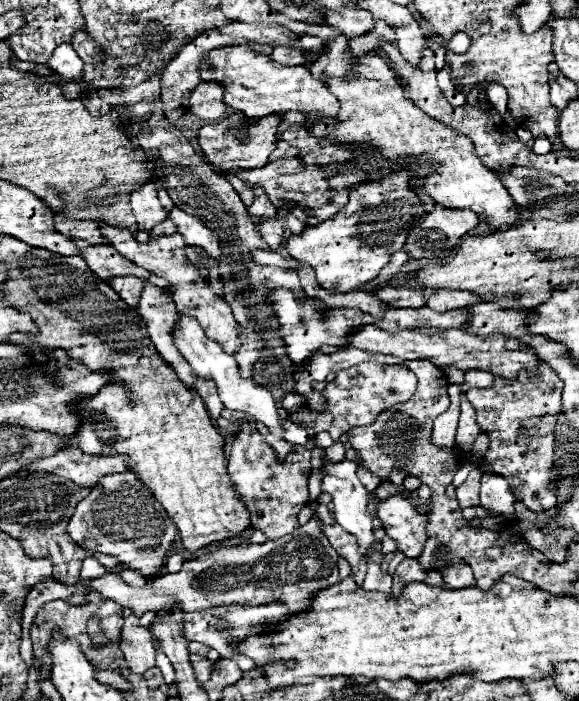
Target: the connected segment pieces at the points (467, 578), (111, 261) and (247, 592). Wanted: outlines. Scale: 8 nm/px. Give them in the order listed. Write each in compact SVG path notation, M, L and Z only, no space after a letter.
M462 560L460 562L454 562L450 564L454 568L454 572L446 572L446 586L456 590L456 588L466 588L466 586L474 586L476 580L472 576L472 568L468 568L468 564L464 564Z
M74 240L74 244L80 248L82 258L86 260L88 268L96 276L100 276L102 280L108 280L110 276L130 276L132 274L132 276L138 276L138 278L152 280L152 284L156 284L164 290L170 290L170 284L164 278L136 266L132 260L128 260L126 256L116 252L112 246L104 246L104 244L102 246L90 246L84 240Z
M314 516L306 526L300 526L296 532L268 540L264 544L244 544L236 548L220 548L216 552L210 552L196 560L186 560L182 564L182 570L176 574L164 574L150 582L146 582L142 588L128 586L120 574L106 572L104 576L96 580L82 580L74 586L56 582L52 578L36 584L32 592L28 594L26 606L24 606L24 620L22 620L22 632L30 636L30 626L34 622L34 616L38 608L52 600L66 600L72 604L82 604L86 600L86 594L82 588L90 586L98 594L102 594L108 600L118 602L120 606L132 608L136 616L142 616L144 612L162 612L170 610L174 604L180 604L184 612L202 612L214 606L260 606L268 602L282 602L290 606L292 612L302 610L310 604L310 598L332 584L338 582L338 554L330 546L324 532L320 532L320 520Z

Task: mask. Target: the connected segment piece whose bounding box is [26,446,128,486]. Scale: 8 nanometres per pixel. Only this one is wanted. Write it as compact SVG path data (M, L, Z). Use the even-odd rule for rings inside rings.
M66 446L60 452L32 462L28 472L48 472L72 480L78 486L94 486L106 474L124 472L126 456L84 454L78 446Z

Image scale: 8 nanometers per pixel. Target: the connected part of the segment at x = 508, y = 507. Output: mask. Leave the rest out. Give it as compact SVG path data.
M482 474L480 502L486 510L494 510L504 518L514 518L514 496L508 488L508 480L494 474Z

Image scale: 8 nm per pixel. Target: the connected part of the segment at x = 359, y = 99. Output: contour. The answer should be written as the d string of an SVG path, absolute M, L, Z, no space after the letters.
M368 52L356 58L352 80L344 76L324 80L324 84L340 100L340 112L334 116L338 126L330 138L340 143L372 145L386 159L424 158L434 166L434 172L422 180L418 194L428 194L436 200L436 204L448 208L468 208L492 228L512 226L520 220L520 212L514 208L508 190L500 184L500 178L480 162L474 144L454 128L430 118L406 100L392 66L382 56Z

